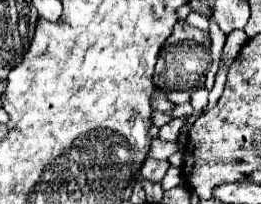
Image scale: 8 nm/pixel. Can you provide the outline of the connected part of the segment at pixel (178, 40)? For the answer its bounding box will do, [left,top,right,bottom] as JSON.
[154,20,212,90]

